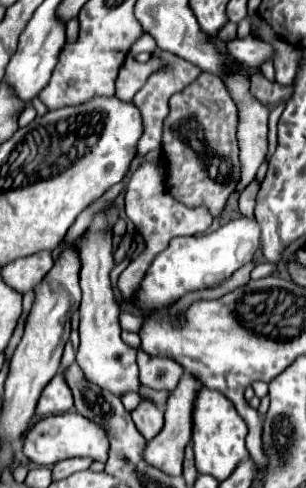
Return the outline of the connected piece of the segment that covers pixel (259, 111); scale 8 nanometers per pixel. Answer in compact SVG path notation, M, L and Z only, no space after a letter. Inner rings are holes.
M236 73L234 77L222 77L226 89L230 89L230 95L234 97L234 103L238 105L238 147L240 147L240 161L242 161L242 181L238 183L236 193L242 193L250 185L250 181L256 177L258 167L262 165L266 153L268 153L268 109L250 93L250 77L242 77L242 73Z

